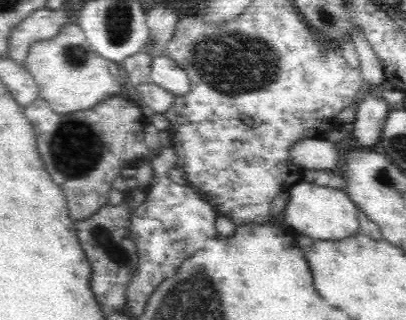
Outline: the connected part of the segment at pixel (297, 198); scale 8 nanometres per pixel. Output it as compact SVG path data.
M301 180L287 188L288 198L283 204L283 220L294 234L311 239L341 239L355 233L359 228L355 203L343 190L321 186L315 182Z

